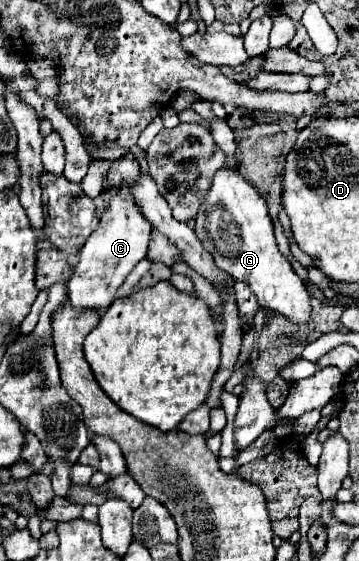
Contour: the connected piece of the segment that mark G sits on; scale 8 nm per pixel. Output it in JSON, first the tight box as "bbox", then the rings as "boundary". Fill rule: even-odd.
{"bbox":[195,163,311,323],"boundary":[[[225,163],[215,171],[201,209],[203,215],[209,213],[213,219],[217,219],[199,221],[199,217],[195,217],[195,235],[203,241],[203,247],[213,253],[215,265],[233,275],[237,281],[245,281],[259,299],[261,307],[275,309],[293,323],[305,323],[311,313],[307,287],[297,277],[291,263],[279,253],[273,223],[267,215],[267,203],[257,189],[247,183],[237,169],[227,167]]]}

